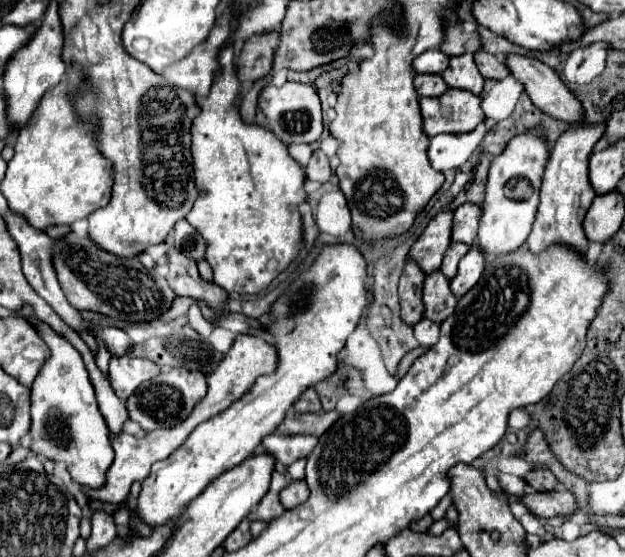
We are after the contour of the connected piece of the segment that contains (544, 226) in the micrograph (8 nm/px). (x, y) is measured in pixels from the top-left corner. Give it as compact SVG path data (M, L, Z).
M581 124L581 126L569 126L559 140L555 142L547 168L545 168L545 176L543 176L543 186L541 186L541 204L537 208L537 216L535 216L535 224L533 230L529 234L529 250L533 254L539 254L541 250L545 250L547 246L561 242L567 246L573 246L575 250L581 250L581 254L587 252L587 238L583 232L583 218L587 208L591 206L593 198L595 198L595 190L589 182L589 172L587 172L587 164L589 164L589 156L593 152L593 146L599 142L599 138L603 136L605 126L601 124Z

